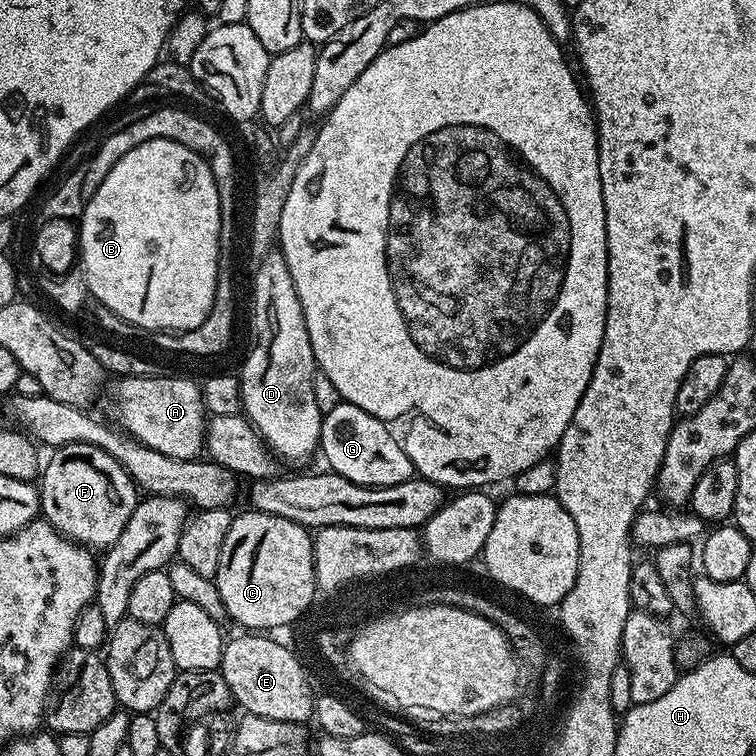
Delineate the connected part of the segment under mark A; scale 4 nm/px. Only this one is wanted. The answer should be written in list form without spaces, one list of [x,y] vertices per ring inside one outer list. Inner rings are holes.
[[[171,374],[121,376],[111,382],[106,388],[111,419],[137,443],[179,460],[197,459],[205,451],[204,431],[208,429],[209,417],[204,411],[204,393],[199,383]]]

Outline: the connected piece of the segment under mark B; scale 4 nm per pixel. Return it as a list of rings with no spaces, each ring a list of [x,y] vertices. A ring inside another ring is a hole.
[[[151,140],[142,142],[142,146],[134,146],[134,150],[130,150],[130,154],[126,154],[126,158],[122,158],[122,162],[118,162],[118,166],[110,170],[110,174],[106,174],[106,182],[98,186],[98,194],[94,194],[94,198],[86,201],[83,215],[78,220],[78,260],[82,265],[91,299],[96,299],[101,309],[108,309],[137,330],[156,328],[155,330],[179,334],[202,326],[202,322],[206,322],[206,314],[210,314],[214,306],[216,297],[216,283],[220,273],[220,222],[218,186],[214,182],[214,174],[201,156],[194,154],[194,150],[169,140]]]

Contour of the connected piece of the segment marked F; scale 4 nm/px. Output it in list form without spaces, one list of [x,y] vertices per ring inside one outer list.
[[[74,442],[55,449],[51,455],[38,477],[43,519],[49,520],[62,536],[89,550],[111,548],[137,506],[136,485],[122,465],[98,446]]]

